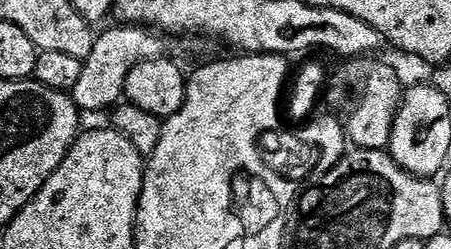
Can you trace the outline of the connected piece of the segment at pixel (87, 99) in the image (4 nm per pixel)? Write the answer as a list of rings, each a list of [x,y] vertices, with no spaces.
[[[118,26],[102,33],[101,46],[96,46],[89,58],[84,60],[82,82],[73,88],[71,97],[82,113],[108,111],[116,107],[124,97],[125,80],[133,66],[147,60],[164,57],[168,41],[160,33],[146,26]]]

